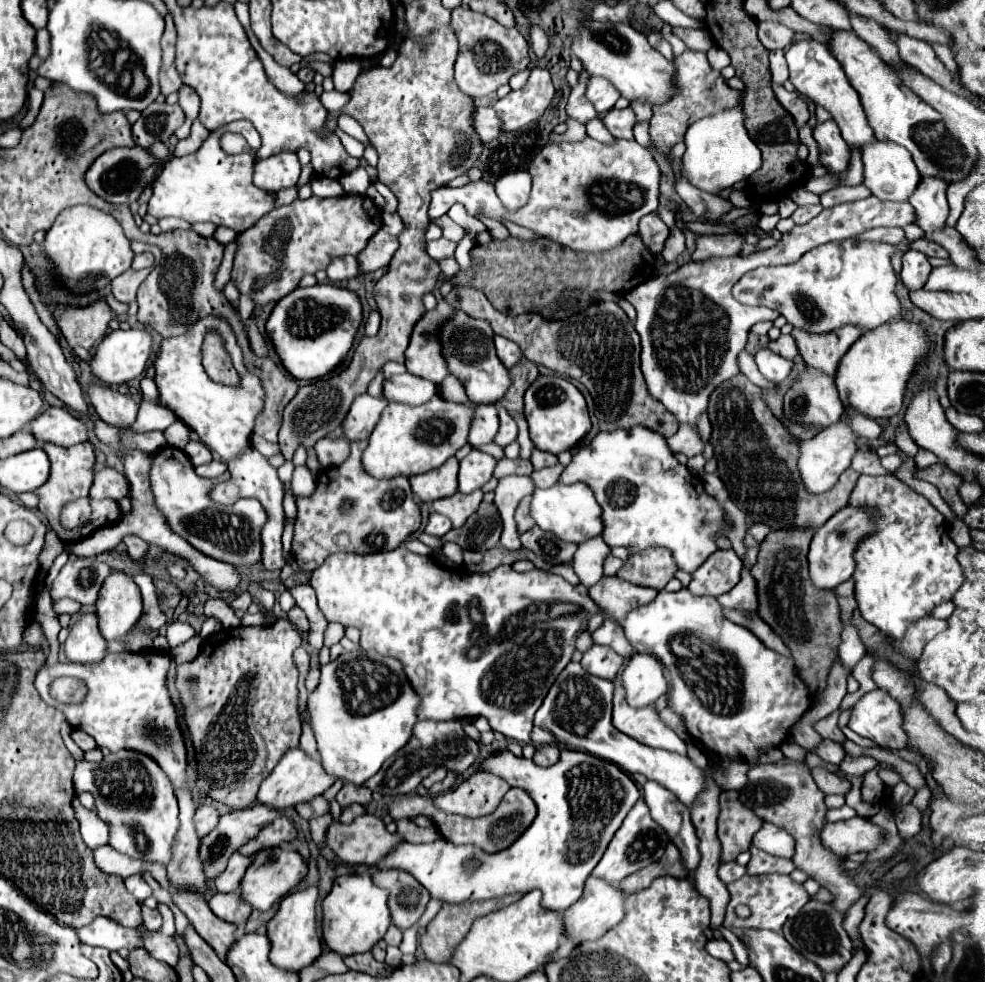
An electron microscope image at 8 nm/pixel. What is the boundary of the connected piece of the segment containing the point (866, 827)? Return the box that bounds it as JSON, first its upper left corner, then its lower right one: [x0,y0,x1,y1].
[819,817,881,857]

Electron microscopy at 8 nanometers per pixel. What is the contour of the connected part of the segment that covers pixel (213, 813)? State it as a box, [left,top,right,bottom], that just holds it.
[193,803,219,837]

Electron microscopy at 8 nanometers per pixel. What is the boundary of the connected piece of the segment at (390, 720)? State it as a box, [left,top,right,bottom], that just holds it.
[307,651,419,785]

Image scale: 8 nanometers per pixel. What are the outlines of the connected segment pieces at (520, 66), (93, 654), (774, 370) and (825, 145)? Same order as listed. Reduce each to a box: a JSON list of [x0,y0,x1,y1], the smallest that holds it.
[[451,7,529,97],[63,613,107,663],[755,349,793,383],[813,119,849,175]]

